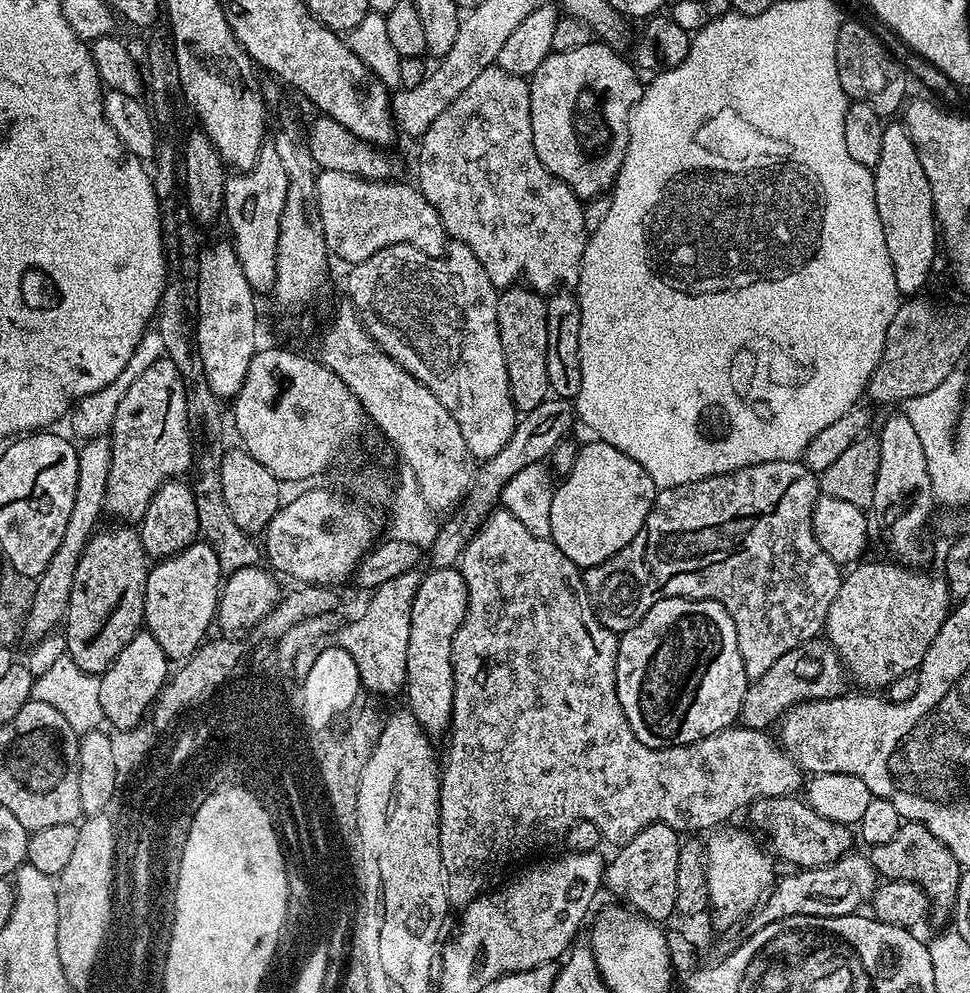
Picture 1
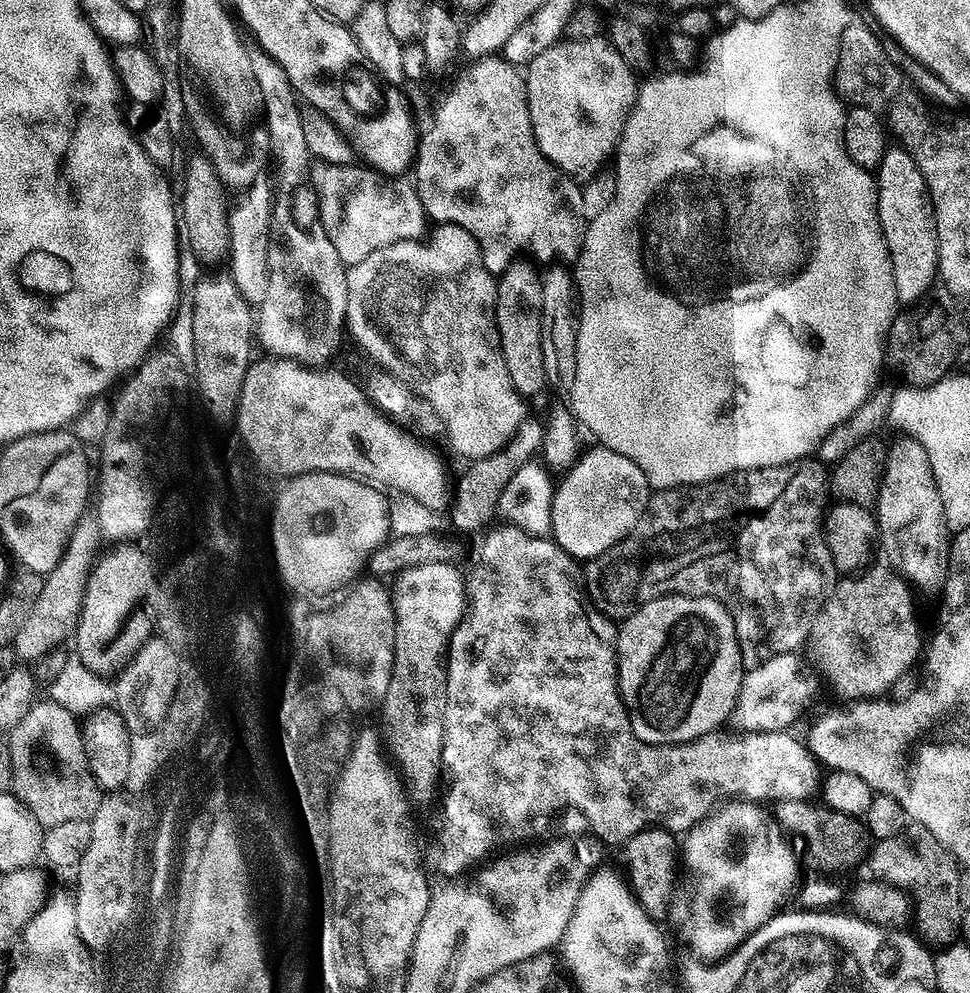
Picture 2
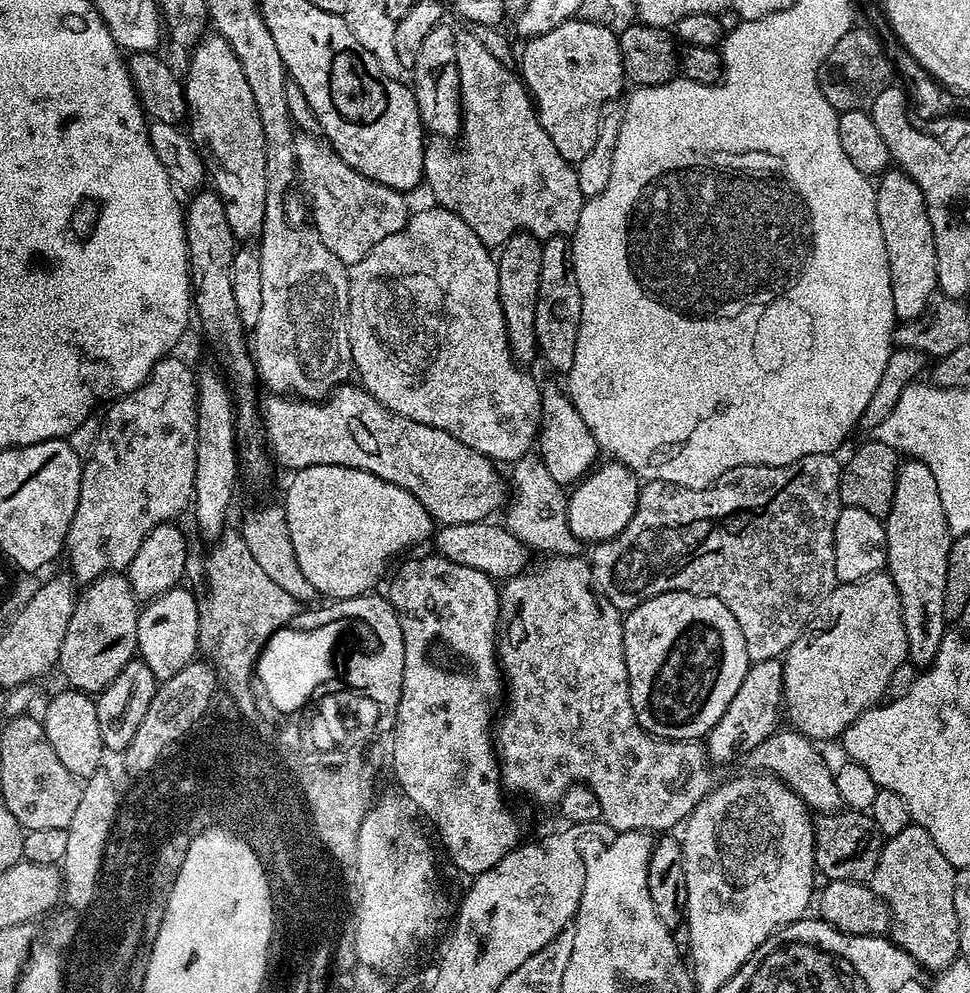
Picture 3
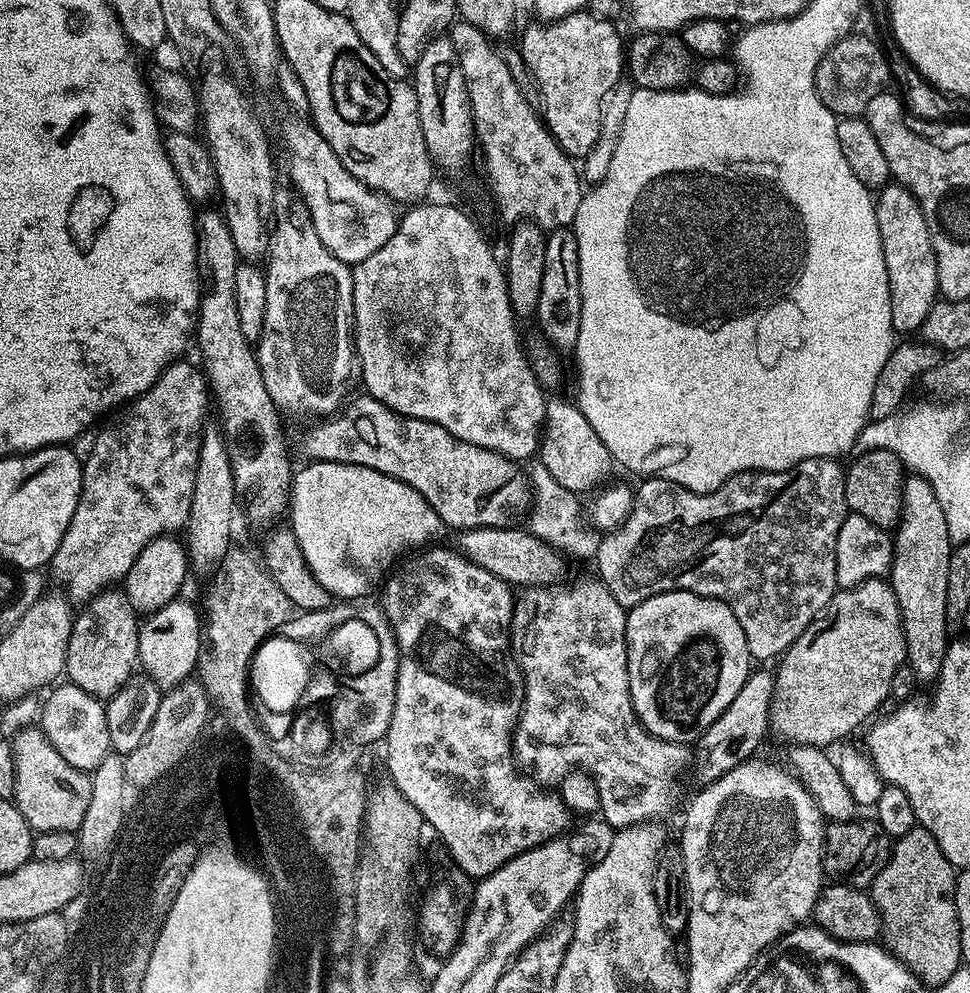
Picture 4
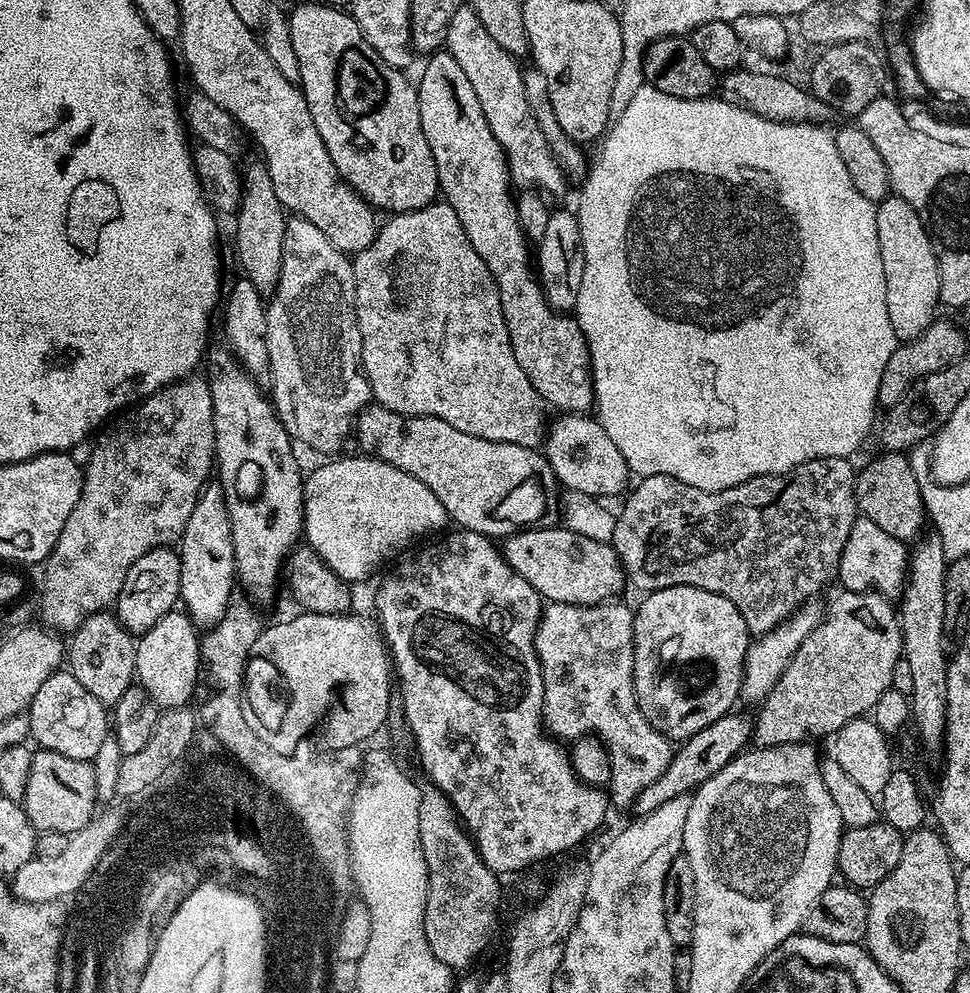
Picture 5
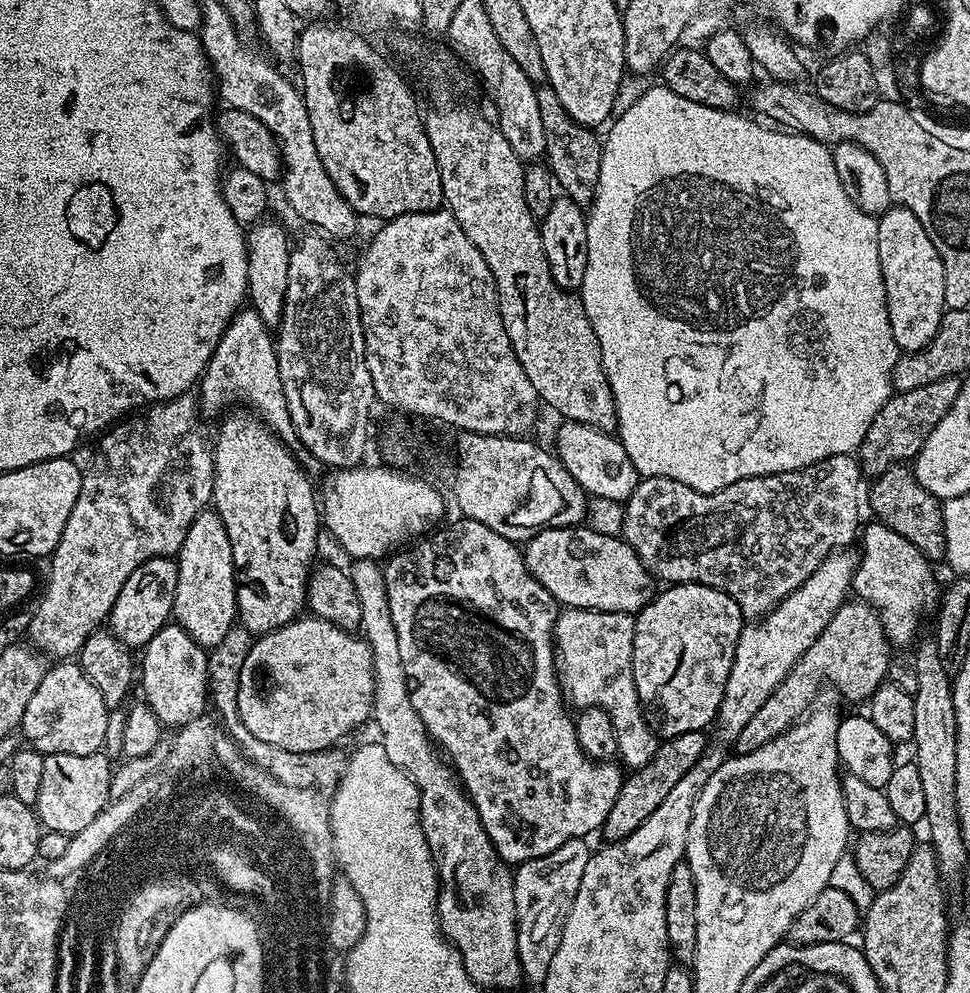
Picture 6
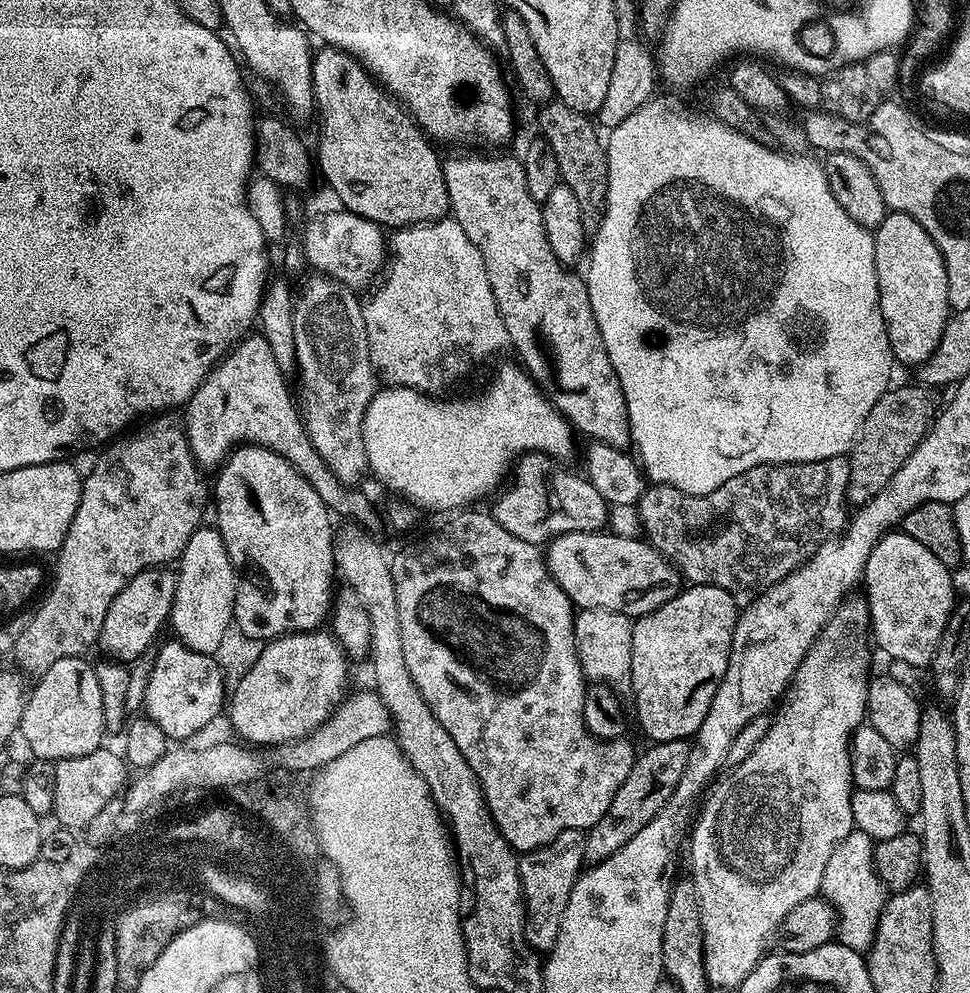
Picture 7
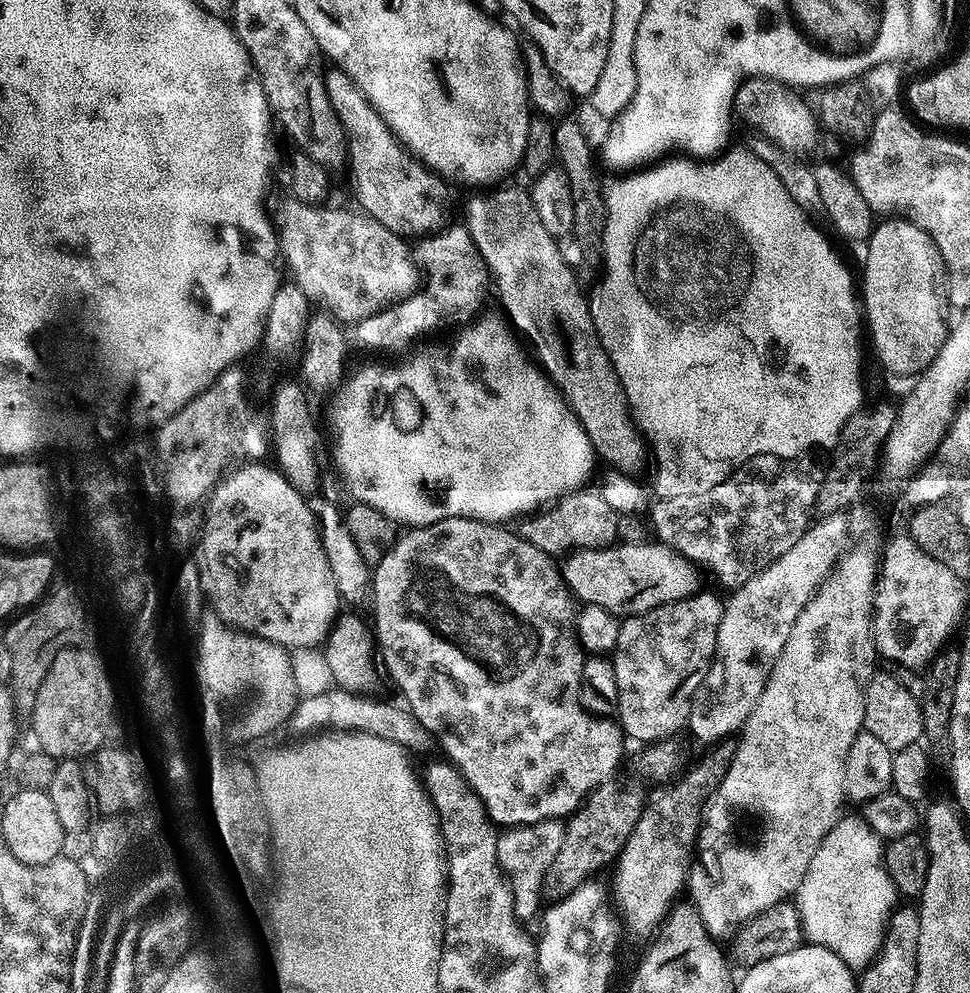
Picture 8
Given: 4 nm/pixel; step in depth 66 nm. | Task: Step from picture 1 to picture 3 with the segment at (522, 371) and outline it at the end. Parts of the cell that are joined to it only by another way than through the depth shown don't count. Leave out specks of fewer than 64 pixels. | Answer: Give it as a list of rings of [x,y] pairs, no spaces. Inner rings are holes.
[[[516,232],[498,252],[498,290],[500,305],[506,322],[510,350],[517,364],[529,366],[538,360],[534,318],[538,310],[538,278],[542,278],[542,250],[544,245],[529,232]]]

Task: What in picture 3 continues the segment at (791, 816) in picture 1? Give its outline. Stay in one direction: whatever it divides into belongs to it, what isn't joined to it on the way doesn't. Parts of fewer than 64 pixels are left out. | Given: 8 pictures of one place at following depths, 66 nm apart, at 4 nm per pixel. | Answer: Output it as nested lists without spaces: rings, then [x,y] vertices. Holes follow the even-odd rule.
[[[841,810],[824,814],[815,821],[816,866],[821,877],[862,884],[871,881],[874,866],[878,866],[885,836],[878,830],[871,815],[860,810]]]

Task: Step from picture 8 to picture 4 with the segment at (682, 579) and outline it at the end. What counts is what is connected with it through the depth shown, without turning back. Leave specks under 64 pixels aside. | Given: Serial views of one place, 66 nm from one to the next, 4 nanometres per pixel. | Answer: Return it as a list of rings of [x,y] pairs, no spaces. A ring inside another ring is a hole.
[[[482,527],[465,531],[461,536],[463,553],[476,565],[490,570],[510,586],[549,587],[555,585],[564,570],[563,555],[547,541],[538,538],[526,528]],[[518,585],[518,586],[517,586]]]

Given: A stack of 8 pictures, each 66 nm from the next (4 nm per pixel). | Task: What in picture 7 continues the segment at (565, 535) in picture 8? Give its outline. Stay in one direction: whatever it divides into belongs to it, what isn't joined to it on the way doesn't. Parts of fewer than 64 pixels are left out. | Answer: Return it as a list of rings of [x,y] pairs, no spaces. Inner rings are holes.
[[[529,452],[519,457],[515,461],[514,475],[511,480],[507,487],[495,497],[496,505],[490,508],[490,515],[498,522],[498,526],[502,526],[502,530],[510,530],[510,534],[514,534],[514,538],[522,538],[522,542],[544,546],[556,536],[571,532],[598,532],[608,523],[610,505],[602,498],[602,494],[598,494],[598,490],[594,490],[591,482],[583,475],[575,476],[574,473],[567,472],[564,466],[557,466],[549,457],[539,452]]]

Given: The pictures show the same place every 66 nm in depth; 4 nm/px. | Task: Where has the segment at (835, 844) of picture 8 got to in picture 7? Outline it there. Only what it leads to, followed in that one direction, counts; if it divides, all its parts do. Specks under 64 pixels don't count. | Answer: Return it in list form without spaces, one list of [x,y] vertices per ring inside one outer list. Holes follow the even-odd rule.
[[[853,830],[847,838],[837,842],[834,854],[830,854],[830,862],[826,862],[826,870],[822,874],[822,882],[820,883],[820,892],[823,899],[828,900],[836,910],[838,917],[836,930],[839,943],[863,954],[867,953],[872,946],[872,939],[878,926],[878,918],[882,914],[886,899],[884,883],[878,878],[876,868],[872,864],[873,847],[874,841],[869,836]]]

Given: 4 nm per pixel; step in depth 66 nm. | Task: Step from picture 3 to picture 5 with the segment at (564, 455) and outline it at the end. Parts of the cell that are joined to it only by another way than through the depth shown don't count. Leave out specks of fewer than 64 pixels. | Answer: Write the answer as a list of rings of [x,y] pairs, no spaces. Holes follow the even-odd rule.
[[[575,413],[555,418],[554,424],[547,429],[542,450],[557,481],[562,486],[564,484],[569,492],[581,492],[597,498],[616,496],[620,491],[623,493],[629,487],[630,479],[626,458],[622,458],[618,446],[610,442],[610,434],[602,430],[600,421],[588,414]]]

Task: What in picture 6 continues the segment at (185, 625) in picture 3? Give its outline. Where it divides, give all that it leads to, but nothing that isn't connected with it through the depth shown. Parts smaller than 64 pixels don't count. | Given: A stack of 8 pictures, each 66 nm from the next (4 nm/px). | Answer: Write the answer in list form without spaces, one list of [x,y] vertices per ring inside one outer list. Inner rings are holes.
[[[175,622],[160,628],[142,649],[144,661],[138,664],[138,684],[144,687],[143,703],[158,714],[169,729],[181,728],[198,720],[209,707],[208,655],[186,630]]]

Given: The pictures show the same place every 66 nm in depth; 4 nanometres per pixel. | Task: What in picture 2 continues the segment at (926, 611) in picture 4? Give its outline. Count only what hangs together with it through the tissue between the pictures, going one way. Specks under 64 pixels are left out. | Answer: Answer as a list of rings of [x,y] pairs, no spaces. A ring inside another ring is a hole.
[[[901,435],[887,449],[884,458],[884,471],[880,480],[880,495],[874,505],[876,531],[878,533],[879,551],[884,551],[887,567],[903,576],[917,593],[943,593],[946,582],[946,566],[948,565],[948,542],[950,533],[946,514],[942,506],[942,494],[938,494],[938,486],[934,482],[934,474],[930,470],[930,458],[926,458],[926,450],[917,440]]]

